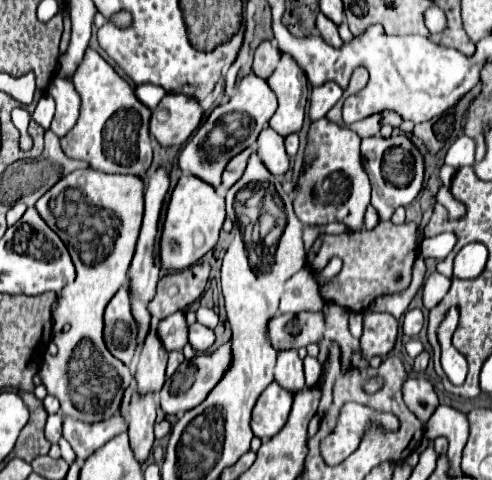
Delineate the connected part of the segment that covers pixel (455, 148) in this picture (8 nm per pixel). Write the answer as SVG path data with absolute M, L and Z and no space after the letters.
M463 135L460 140L456 140L446 154L446 164L452 168L462 168L462 166L472 166L475 164L476 143L472 138Z

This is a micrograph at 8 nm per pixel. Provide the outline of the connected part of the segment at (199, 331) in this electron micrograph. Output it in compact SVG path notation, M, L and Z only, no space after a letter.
M192 324L192 326L190 326L188 340L190 340L192 348L202 354L202 352L208 352L208 350L212 348L216 336L214 336L214 332L212 332L210 328L206 328L206 326L202 326L202 324Z

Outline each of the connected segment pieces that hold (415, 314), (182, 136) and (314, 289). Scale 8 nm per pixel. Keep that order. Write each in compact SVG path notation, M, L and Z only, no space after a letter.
M408 310L406 316L404 316L404 334L414 338L422 330L422 326L424 326L422 310Z
M168 94L154 110L150 120L150 134L162 146L182 146L204 116L202 104L186 94Z
M308 266L296 272L284 288L284 296L280 302L280 313L298 314L302 310L322 310L324 300L320 296L318 284L308 272Z

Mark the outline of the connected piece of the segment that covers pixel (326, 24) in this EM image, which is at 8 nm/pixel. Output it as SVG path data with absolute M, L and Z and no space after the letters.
M318 14L318 18L316 18L316 28L320 30L320 34L322 34L322 38L326 40L326 44L330 44L330 46L334 46L334 48L340 48L344 42L342 42L342 38L338 36L338 26L330 20L330 18L326 18L324 14Z

